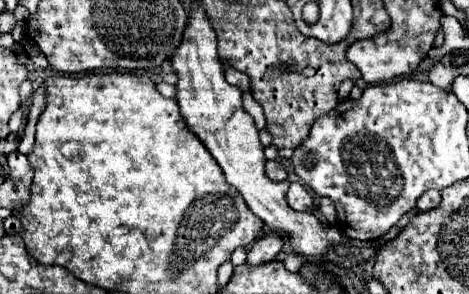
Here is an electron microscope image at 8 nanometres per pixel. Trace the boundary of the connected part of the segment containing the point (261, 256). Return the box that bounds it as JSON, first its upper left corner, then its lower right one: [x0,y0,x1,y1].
[246,233,284,265]

